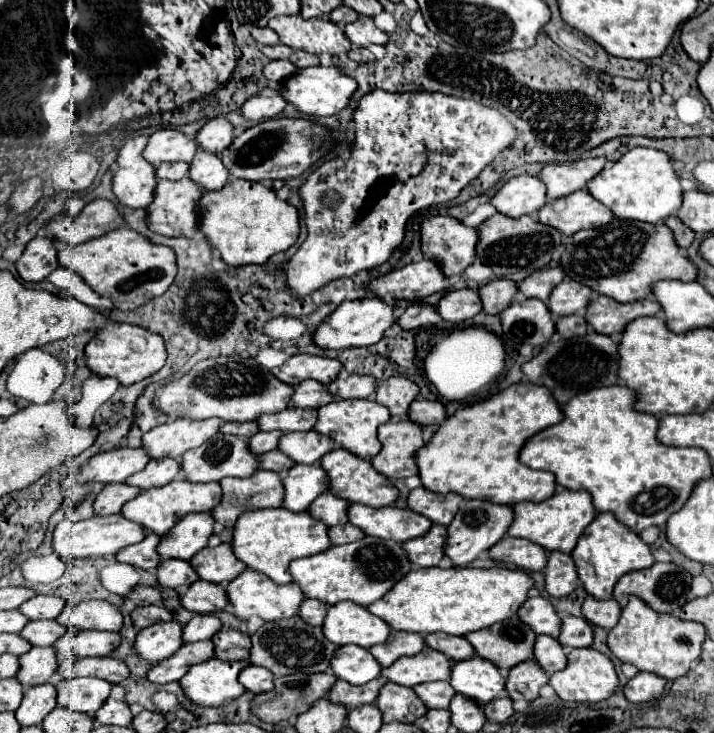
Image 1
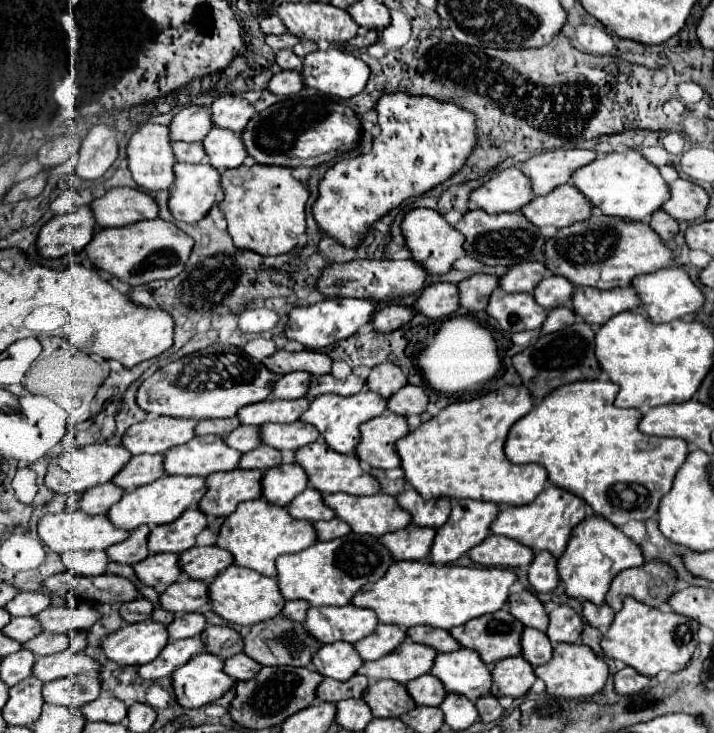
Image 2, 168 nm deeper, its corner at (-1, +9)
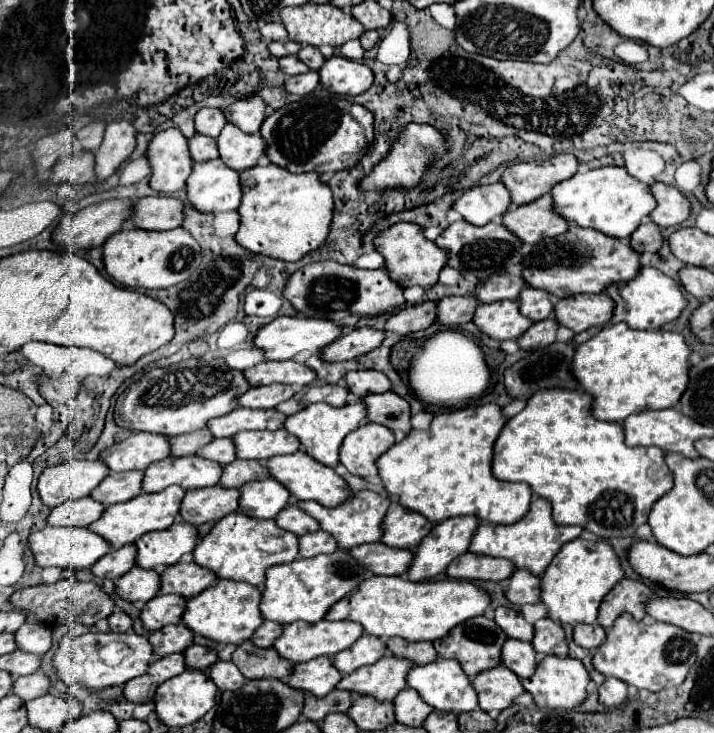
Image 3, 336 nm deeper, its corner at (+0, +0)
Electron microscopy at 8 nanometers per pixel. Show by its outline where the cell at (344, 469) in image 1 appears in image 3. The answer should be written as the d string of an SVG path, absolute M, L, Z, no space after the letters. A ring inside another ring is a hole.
M295 451L291 455L275 455L265 461L265 467L269 469L271 477L277 479L281 485L285 485L287 491L291 495L295 495L297 499L311 499L311 501L317 501L325 507L337 507L351 493L349 485L331 467L317 463L315 459L305 455L305 451Z

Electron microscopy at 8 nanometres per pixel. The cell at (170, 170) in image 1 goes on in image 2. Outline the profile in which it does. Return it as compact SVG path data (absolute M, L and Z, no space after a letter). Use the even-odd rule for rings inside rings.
M174 142L172 144L174 150L174 158L176 162L190 162L190 164L198 164L206 160L206 152L202 148L200 142L196 144L186 144L186 142Z

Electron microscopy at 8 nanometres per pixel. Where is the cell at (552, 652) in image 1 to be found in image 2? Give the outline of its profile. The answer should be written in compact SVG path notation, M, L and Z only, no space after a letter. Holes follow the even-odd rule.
M526 628L522 634L522 656L532 666L542 666L550 660L554 648L544 632L538 632L536 628Z

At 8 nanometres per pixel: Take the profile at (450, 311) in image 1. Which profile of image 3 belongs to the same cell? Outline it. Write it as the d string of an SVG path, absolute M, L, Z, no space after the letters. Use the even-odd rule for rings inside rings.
M421 303L393 313L387 319L383 331L393 331L405 337L409 333L427 329L433 323L435 323L435 303Z

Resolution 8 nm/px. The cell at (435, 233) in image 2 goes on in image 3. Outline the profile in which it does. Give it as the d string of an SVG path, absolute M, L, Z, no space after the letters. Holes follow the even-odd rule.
M395 223L395 225L387 227L373 239L373 245L375 245L375 251L383 255L389 277L393 277L393 281L397 281L403 289L411 287L411 285L419 285L425 289L435 285L439 271L447 263L447 253L443 249L439 249L433 241L427 241L423 237L423 231L411 223Z

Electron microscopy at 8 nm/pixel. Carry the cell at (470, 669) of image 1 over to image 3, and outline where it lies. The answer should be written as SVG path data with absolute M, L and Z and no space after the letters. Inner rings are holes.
M437 659L427 665L415 665L407 673L407 687L415 689L421 699L437 711L447 713L465 713L477 709L477 693L471 687L469 677L463 673L461 665L451 659Z

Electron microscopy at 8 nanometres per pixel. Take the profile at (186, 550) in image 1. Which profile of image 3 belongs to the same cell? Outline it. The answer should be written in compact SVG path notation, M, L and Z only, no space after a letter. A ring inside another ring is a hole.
M185 521L173 523L169 529L145 533L135 541L137 561L141 569L161 569L175 565L185 553L191 553L197 543L197 529Z

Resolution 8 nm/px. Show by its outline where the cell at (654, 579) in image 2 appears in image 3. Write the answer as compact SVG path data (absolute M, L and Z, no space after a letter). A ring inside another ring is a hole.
M621 579L605 597L605 601L601 601L599 607L599 617L597 623L603 625L603 629L611 629L613 621L621 615L621 613L631 613L637 621L641 621L645 617L645 603L647 599L653 595L653 591L643 585L641 581L633 581L633 579Z

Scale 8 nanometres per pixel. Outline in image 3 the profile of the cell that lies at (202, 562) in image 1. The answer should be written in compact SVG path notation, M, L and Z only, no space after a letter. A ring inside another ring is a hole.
M177 563L161 569L161 587L159 593L175 593L185 599L191 599L211 587L217 581L209 569L203 569L195 563Z

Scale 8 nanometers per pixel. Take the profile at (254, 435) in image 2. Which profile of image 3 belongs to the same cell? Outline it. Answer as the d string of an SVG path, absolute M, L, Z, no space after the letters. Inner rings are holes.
M213 439L205 447L201 447L195 455L215 461L219 465L229 465L235 459L235 447L231 439Z

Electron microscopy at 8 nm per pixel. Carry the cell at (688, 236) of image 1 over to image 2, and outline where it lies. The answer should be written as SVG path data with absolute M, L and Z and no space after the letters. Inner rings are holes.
M656 210L656 212L652 214L650 228L654 228L654 230L660 234L662 240L670 240L672 236L678 234L678 222L676 222L670 214L666 214L666 212L662 212L662 210Z

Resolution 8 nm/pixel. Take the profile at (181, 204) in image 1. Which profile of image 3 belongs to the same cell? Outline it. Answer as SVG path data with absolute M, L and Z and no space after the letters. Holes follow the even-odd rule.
M219 159L195 163L187 179L187 195L201 213L235 211L243 195L239 173Z

